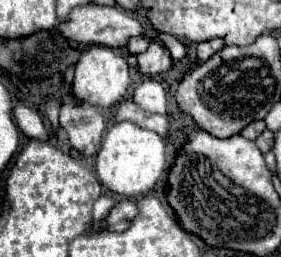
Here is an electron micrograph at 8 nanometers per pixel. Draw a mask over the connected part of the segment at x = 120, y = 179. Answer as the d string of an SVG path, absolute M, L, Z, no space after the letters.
M121 121L105 133L95 169L101 185L105 185L111 193L125 197L145 195L165 173L165 143L155 131L141 129L131 121Z

